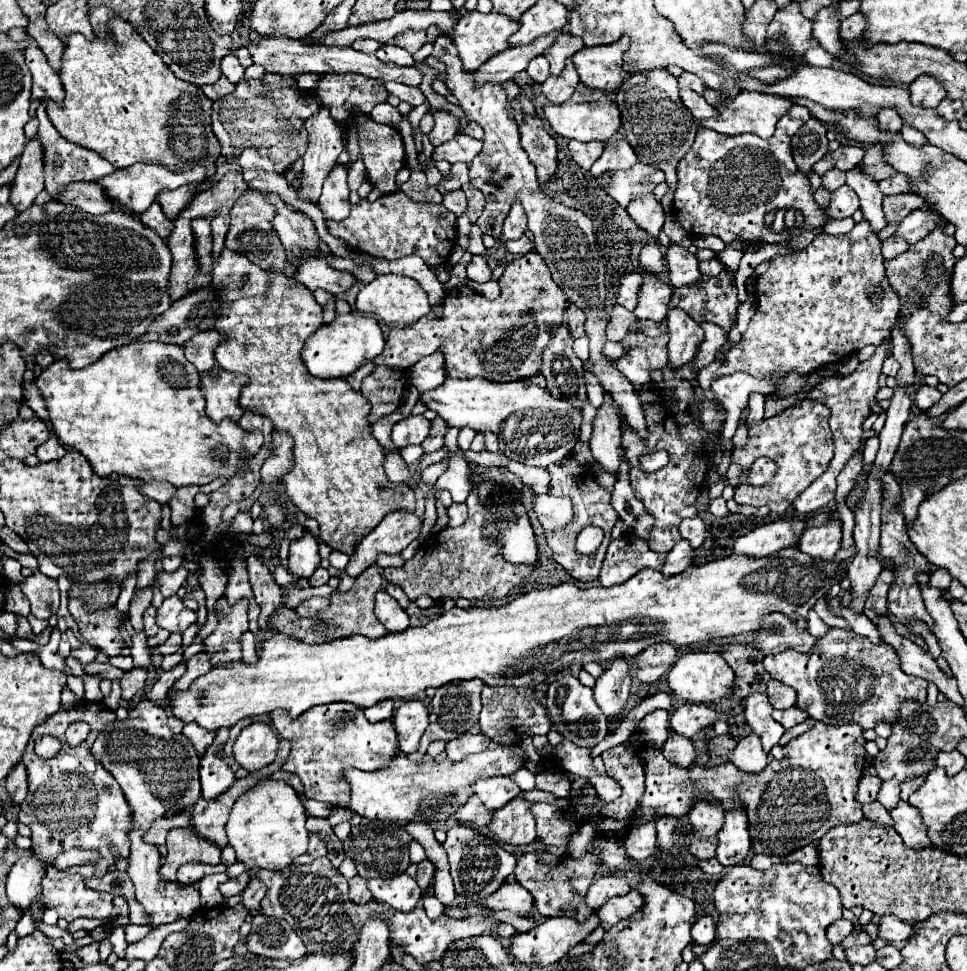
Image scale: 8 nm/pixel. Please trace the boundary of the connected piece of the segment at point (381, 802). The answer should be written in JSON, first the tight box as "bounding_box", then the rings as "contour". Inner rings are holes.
{"bounding_box":[346,747,526,821],"contour":[[[496,747],[482,753],[468,755],[462,761],[410,761],[404,753],[396,757],[394,765],[388,765],[380,771],[360,771],[346,769],[346,781],[352,787],[352,799],[348,809],[354,813],[380,819],[380,821],[432,821],[432,819],[448,819],[454,805],[462,805],[468,801],[470,783],[480,777],[494,775],[512,775],[524,765],[526,753],[522,749],[506,749]]]}

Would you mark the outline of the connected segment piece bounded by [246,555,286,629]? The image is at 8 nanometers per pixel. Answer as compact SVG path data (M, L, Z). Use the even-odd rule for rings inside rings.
M250 555L246 559L248 563L248 575L250 575L250 585L254 589L254 597L256 603L260 605L260 617L258 623L262 629L270 629L270 617L274 611L278 611L278 607L286 601L286 593L284 589L272 579L272 573L268 569L268 565L264 565L260 561L260 557Z

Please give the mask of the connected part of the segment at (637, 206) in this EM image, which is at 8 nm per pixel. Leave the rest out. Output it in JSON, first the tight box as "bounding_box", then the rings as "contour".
{"bounding_box":[626,195,664,237],"contour":[[[654,195],[638,197],[638,199],[630,201],[626,211],[640,229],[644,229],[652,237],[658,237],[658,233],[662,231],[662,225],[664,225],[664,211],[662,211],[662,205],[654,199]]]}

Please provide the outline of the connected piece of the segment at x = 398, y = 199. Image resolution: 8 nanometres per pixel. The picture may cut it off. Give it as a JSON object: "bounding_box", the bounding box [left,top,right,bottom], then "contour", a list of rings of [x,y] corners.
{"bounding_box":[326,191,456,267],"contour":[[[402,191],[382,195],[374,203],[362,199],[358,205],[352,205],[350,215],[346,219],[342,221],[326,219],[326,227],[328,233],[342,239],[350,251],[368,253],[372,257],[382,257],[388,261],[406,255],[420,255],[430,267],[438,267],[446,263],[456,243],[454,213],[450,213],[444,205],[416,203]]]}

